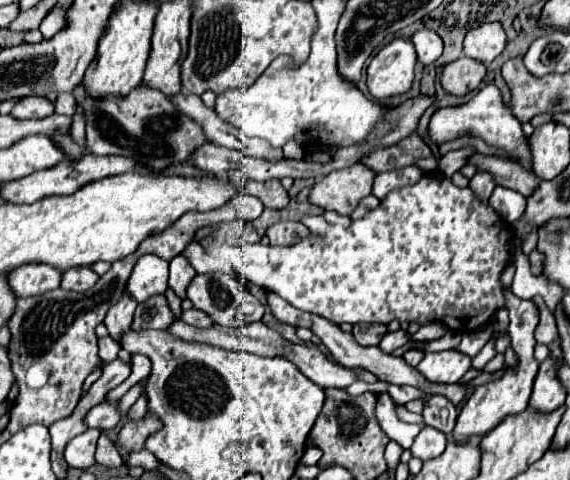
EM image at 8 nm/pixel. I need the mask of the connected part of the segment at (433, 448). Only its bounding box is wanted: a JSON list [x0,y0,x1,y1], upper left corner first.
[410,425,448,461]

